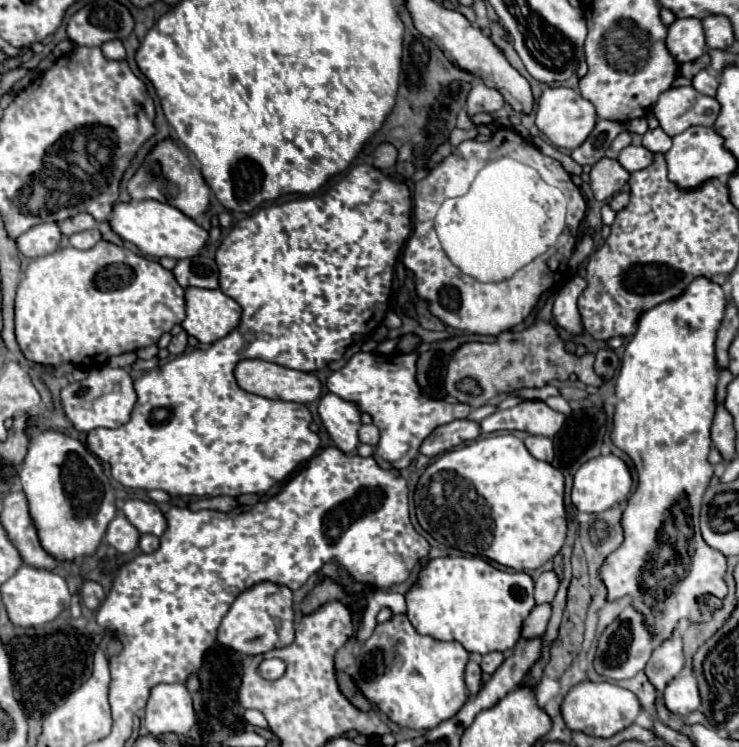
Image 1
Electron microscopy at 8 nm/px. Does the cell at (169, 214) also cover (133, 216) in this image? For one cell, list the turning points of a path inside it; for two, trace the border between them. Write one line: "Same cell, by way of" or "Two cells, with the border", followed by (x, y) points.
Same cell, by way of (158, 208), (133, 220)

